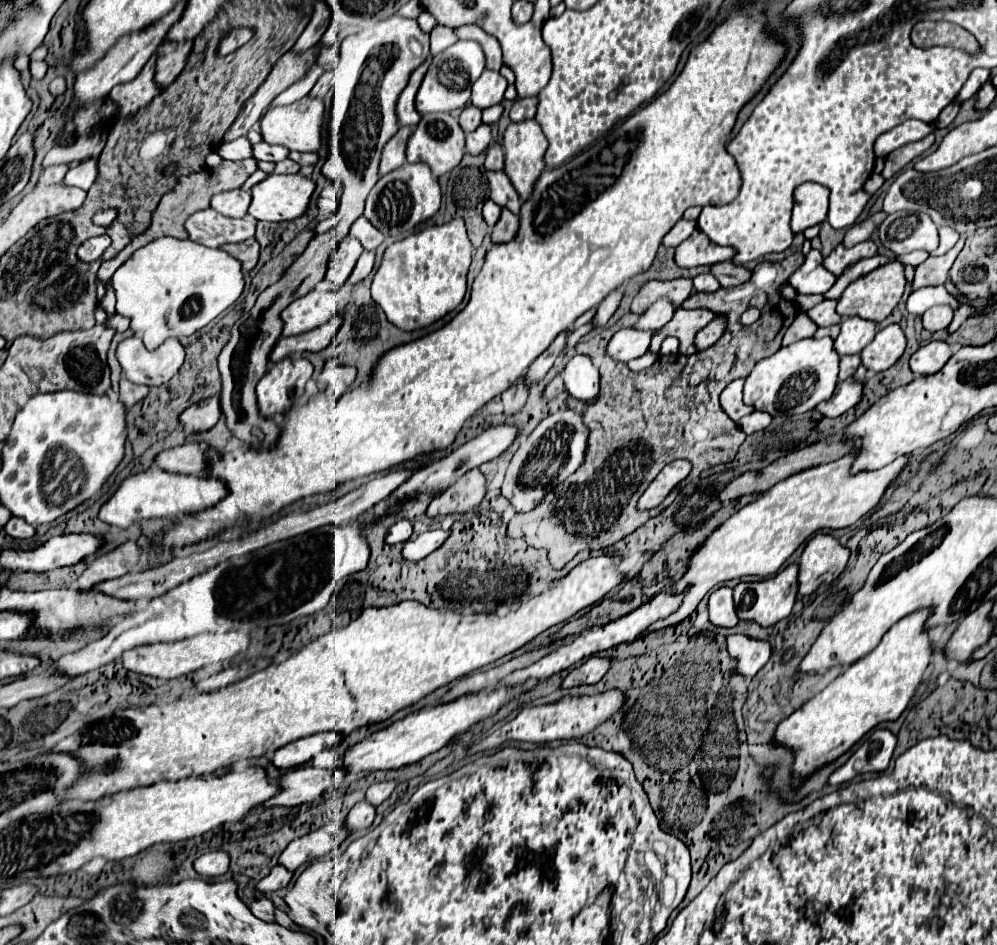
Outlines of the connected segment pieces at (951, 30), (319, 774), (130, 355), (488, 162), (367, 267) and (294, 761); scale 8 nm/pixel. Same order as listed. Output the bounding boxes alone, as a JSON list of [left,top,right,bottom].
[[911,21,981,55],[265,767,345,807],[117,337,185,385],[485,141,503,169],[347,251,375,285],[273,731,343,769]]

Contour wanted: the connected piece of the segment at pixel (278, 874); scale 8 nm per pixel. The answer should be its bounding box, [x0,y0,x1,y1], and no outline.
[257,865,291,895]

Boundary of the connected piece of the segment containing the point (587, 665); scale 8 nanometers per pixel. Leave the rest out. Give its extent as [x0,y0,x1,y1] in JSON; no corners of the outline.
[563,655,613,687]

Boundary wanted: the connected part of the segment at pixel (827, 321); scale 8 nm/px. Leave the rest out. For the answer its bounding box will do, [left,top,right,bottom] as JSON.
[807,299,843,327]

